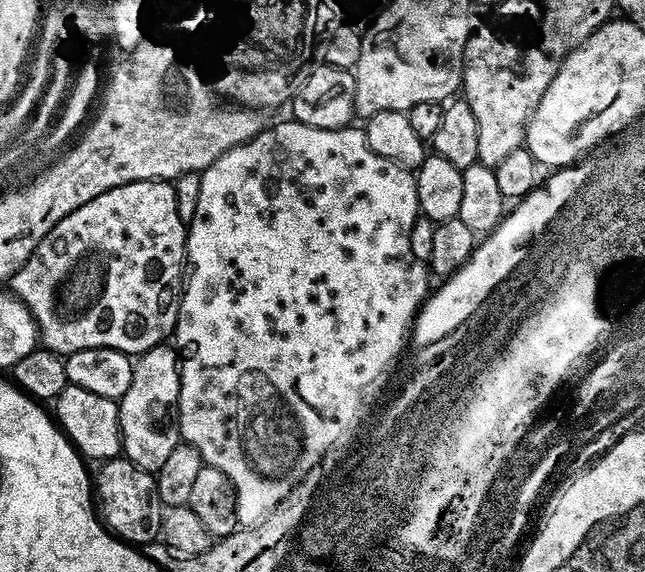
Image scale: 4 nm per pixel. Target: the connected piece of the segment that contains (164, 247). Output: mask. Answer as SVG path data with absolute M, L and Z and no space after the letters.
M139 180L98 194L55 224L38 242L34 254L13 274L10 291L36 319L38 340L52 352L67 354L87 348L149 352L176 331L182 269L186 264L186 221L178 214L175 187L166 180Z

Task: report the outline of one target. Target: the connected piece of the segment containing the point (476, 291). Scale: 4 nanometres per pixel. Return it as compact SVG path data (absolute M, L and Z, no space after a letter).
M575 163L567 168L561 168L553 171L548 181L541 183L530 193L523 197L515 205L516 208L507 213L500 225L487 233L477 243L472 256L453 276L447 277L440 289L433 291L420 305L419 312L416 313L416 319L412 322L410 329L410 344L413 349L419 349L430 343L438 342L447 336L456 334L460 327L467 325L471 316L478 306L483 304L484 300L490 296L489 289L497 280L508 272L509 268L516 263L518 250L524 239L527 239L532 232L536 232L540 225L544 224L548 217L552 216L556 208L568 198L569 193L573 192L577 184L587 176L587 169L579 169Z

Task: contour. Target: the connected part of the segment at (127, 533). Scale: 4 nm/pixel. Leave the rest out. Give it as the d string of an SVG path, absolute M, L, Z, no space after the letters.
M127 458L105 460L99 465L96 492L100 495L102 520L119 539L133 545L153 543L160 535L162 505L156 489L156 477Z

